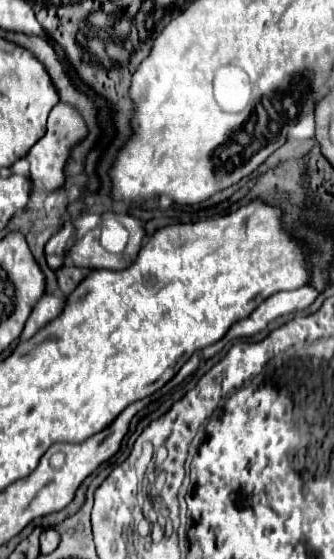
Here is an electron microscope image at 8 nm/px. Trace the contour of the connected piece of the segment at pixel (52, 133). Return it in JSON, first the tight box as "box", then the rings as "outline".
{"box":[28,104,86,194],"outline":[[[56,104],[48,116],[48,128],[46,134],[32,146],[28,152],[28,162],[30,162],[30,178],[46,192],[50,194],[54,188],[60,188],[64,184],[64,174],[62,168],[66,164],[66,158],[70,154],[70,148],[86,136],[86,126],[80,118],[80,114],[74,110],[70,104]]]}

